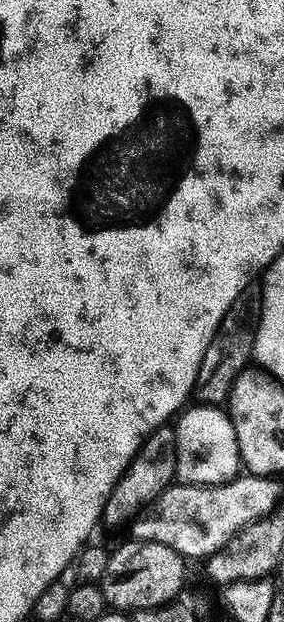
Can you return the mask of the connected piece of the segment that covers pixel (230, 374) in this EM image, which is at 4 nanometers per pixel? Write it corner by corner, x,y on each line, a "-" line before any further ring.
245,291
242,295
238,295
230,311
222,315
222,323
218,323
218,331
214,339
210,339
210,347
206,347
206,355
202,355
202,367
198,367
194,397
199,404
220,407
227,402
228,392
232,390
236,376
245,372
253,360
257,320
258,297
252,291

